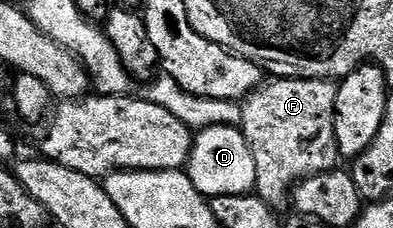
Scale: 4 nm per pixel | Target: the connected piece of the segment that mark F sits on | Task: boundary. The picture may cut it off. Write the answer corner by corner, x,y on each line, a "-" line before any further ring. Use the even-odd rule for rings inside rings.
278,78
266,81
244,99
239,129
249,141
251,156
255,156
255,193
268,206
281,208
284,202
286,205
290,201
291,191
297,183
316,174
338,169
339,155
335,140
337,87
336,81
323,78

